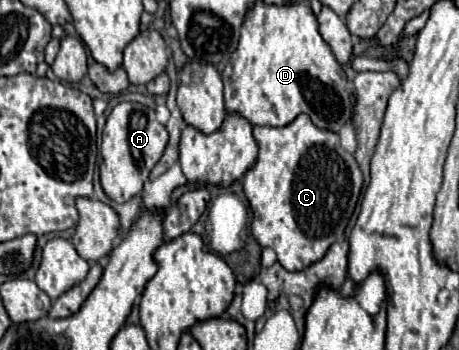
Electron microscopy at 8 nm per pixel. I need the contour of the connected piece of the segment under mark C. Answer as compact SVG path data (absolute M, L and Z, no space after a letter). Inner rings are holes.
M300 114L292 124L284 128L262 128L254 126L254 138L258 142L258 160L246 172L242 188L254 212L252 236L262 248L274 248L278 262L290 272L300 272L316 260L324 258L324 252L336 242L344 240L344 230L350 216L354 214L360 190L362 190L362 170L358 168L354 156L340 146L340 136L328 130L316 128L306 114Z

